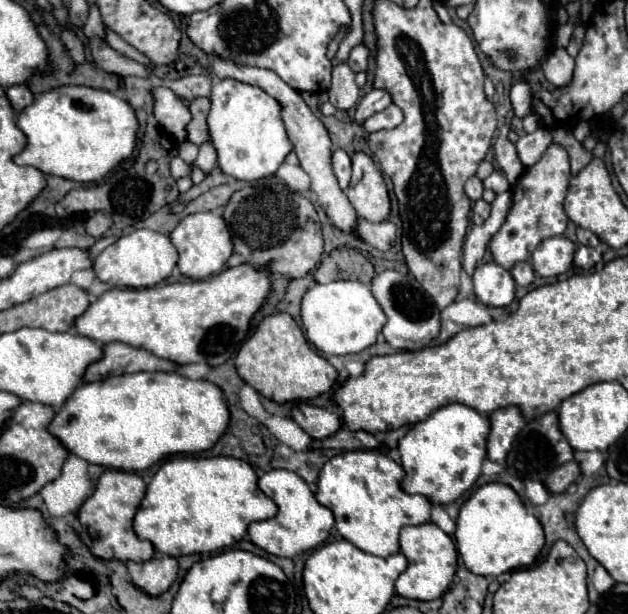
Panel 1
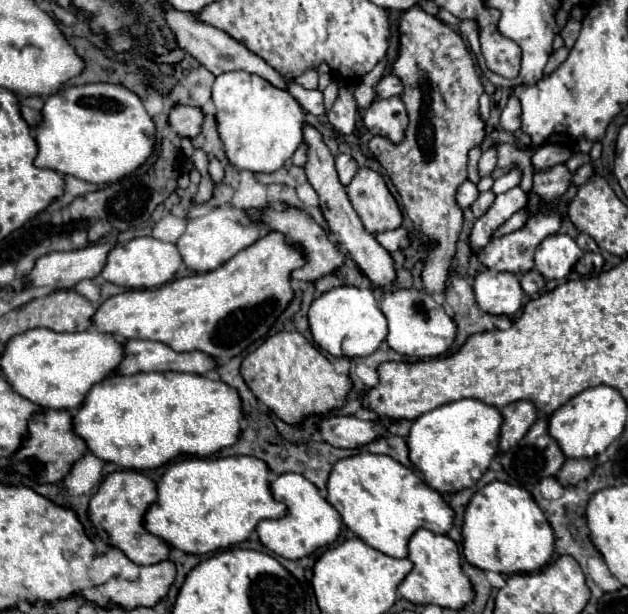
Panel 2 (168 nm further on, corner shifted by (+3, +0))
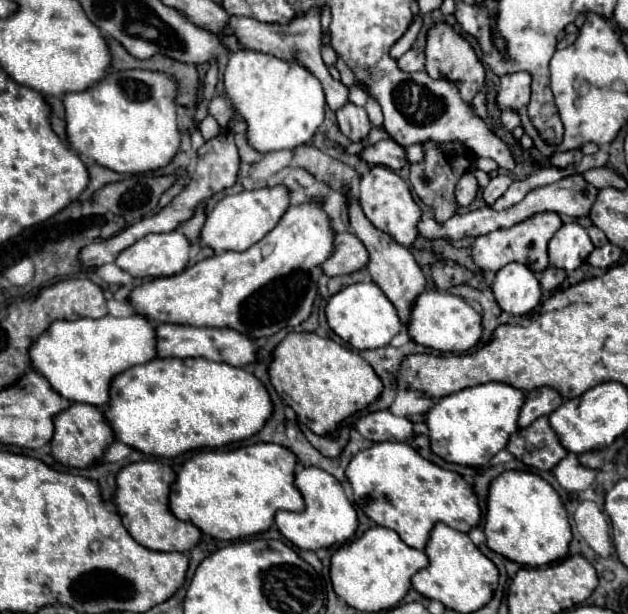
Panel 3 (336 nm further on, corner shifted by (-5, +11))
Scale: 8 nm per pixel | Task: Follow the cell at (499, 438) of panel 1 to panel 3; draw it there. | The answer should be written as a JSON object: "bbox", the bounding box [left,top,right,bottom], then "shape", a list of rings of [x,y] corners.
{"bbox":[518,387,562,427],"shape":[[[540,387],[540,389],[528,391],[524,407],[518,417],[518,425],[526,427],[532,421],[536,421],[538,417],[550,415],[560,405],[562,405],[562,395],[556,393],[556,389],[552,389],[552,387]]]}

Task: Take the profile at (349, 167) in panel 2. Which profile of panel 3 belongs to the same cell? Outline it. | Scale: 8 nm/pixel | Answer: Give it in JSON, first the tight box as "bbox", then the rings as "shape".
{"bbox":[360,139,408,171],"shape":[[[394,139],[380,141],[376,145],[364,147],[362,153],[360,153],[360,157],[364,161],[368,161],[370,165],[384,165],[384,167],[388,167],[392,171],[398,171],[404,165],[408,165],[406,149],[402,145],[398,145]]]}

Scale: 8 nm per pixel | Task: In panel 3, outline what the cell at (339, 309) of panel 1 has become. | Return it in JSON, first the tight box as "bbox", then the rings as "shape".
{"bbox":[326,283,404,351],"shape":[[[354,283],[332,295],[326,305],[326,317],[332,331],[358,351],[386,347],[404,329],[394,305],[376,283]]]}

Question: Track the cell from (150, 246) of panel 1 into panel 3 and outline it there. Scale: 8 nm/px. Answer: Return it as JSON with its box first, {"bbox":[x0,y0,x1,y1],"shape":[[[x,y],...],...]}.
{"bbox":[116,233,190,277],"shape":[[[150,233],[124,249],[116,265],[134,277],[170,277],[186,269],[190,243],[178,233]]]}

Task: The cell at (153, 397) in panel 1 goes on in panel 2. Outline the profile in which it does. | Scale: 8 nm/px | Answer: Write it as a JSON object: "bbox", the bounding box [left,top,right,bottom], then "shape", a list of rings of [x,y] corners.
{"bbox":[72,372,242,470],"shape":[[[140,372],[132,376],[108,376],[94,384],[82,406],[72,414],[72,432],[80,436],[88,450],[104,462],[114,462],[132,470],[150,470],[182,454],[210,456],[216,450],[234,444],[240,432],[240,416],[242,406],[238,392],[220,380],[182,372]]]}

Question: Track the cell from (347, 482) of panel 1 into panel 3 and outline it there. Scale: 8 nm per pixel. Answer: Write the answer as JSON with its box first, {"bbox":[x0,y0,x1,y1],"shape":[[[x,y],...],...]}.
{"bbox":[346,441,482,549],"shape":[[[390,441],[374,443],[372,447],[368,447],[352,457],[352,461],[346,469],[346,477],[354,487],[354,503],[378,525],[394,529],[402,537],[402,541],[414,549],[426,547],[432,527],[436,523],[446,523],[448,527],[452,527],[456,531],[468,533],[472,527],[476,527],[480,523],[480,517],[482,517],[474,487],[466,479],[462,479],[460,473],[446,471],[446,469],[434,465],[432,461],[424,459],[408,443],[390,443]]]}

